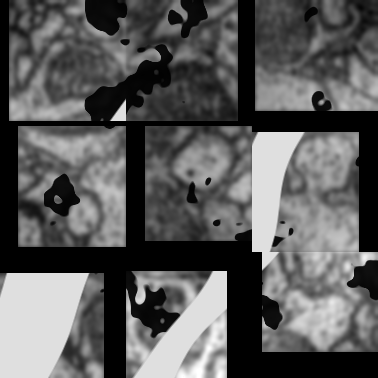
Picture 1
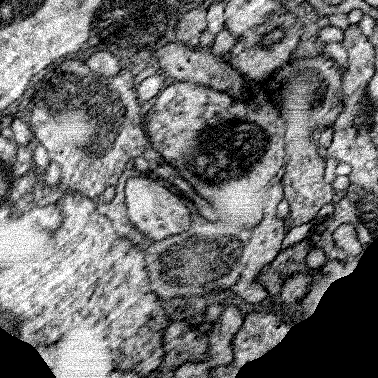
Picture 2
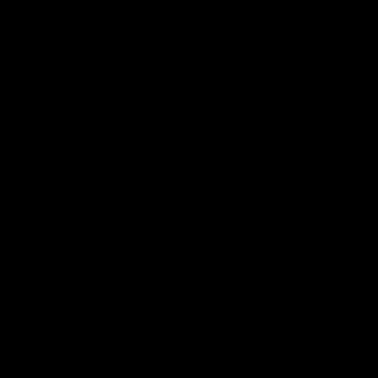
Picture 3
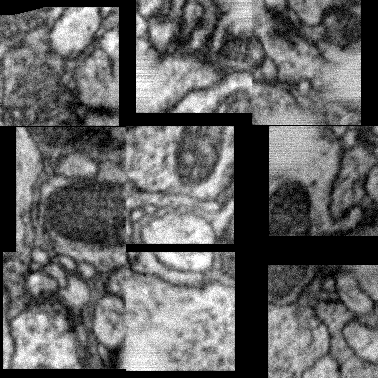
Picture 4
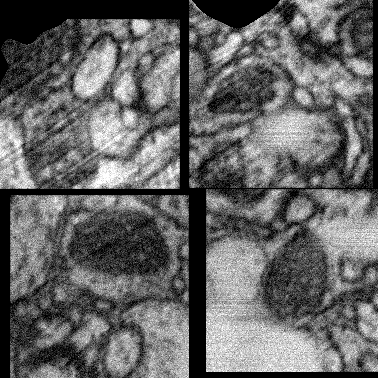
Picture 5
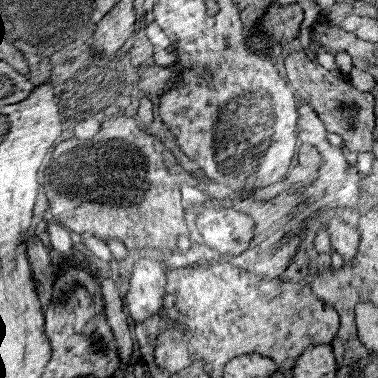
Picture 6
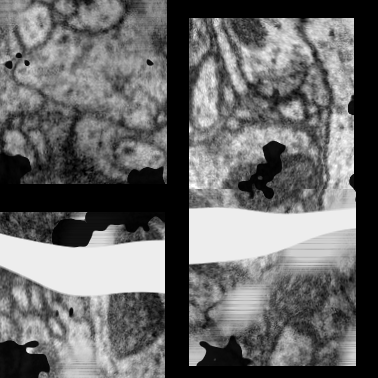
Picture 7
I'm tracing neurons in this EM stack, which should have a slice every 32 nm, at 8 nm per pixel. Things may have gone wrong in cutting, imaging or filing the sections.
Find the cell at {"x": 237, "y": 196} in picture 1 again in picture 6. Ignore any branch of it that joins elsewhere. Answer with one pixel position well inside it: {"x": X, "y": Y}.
{"x": 160, "y": 40}

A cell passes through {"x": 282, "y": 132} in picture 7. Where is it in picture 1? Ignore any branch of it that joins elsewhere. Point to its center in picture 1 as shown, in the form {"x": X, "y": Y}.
{"x": 180, "y": 111}

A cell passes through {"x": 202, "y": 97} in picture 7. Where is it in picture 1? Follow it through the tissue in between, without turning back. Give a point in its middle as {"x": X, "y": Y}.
{"x": 85, "y": 211}

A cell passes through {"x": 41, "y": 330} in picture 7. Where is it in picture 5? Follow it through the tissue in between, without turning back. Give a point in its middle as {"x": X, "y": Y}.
{"x": 314, "y": 130}

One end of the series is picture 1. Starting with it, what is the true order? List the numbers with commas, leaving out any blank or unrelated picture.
1, 5, 4, 2, 6, 7

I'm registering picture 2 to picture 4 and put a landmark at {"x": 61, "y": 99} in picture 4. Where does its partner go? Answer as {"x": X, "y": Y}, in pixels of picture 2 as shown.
{"x": 159, "y": 20}

